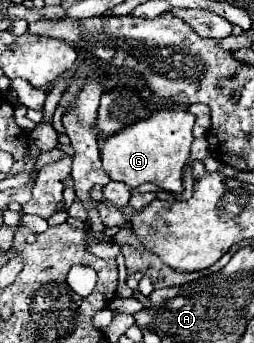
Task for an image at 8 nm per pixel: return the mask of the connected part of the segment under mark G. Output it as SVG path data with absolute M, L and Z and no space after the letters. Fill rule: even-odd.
M158 111L150 119L138 121L136 125L110 135L100 151L102 167L110 179L122 181L130 187L154 183L166 191L182 193L182 169L190 157L190 145L194 141L192 125L194 115L190 111Z

